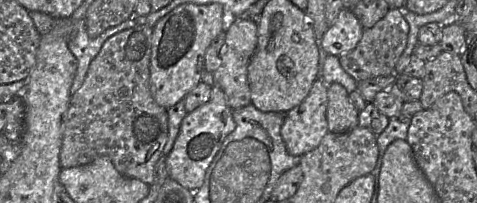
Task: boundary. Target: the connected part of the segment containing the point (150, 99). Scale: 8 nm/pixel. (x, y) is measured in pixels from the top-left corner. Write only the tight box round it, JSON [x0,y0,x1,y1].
[61,24,168,185]

